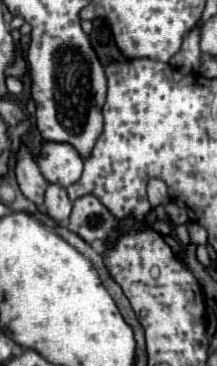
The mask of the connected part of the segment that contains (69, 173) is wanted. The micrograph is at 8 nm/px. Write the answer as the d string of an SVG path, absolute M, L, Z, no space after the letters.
M45 143L41 155L37 159L43 177L49 183L69 187L83 173L83 159L79 153L67 143Z

